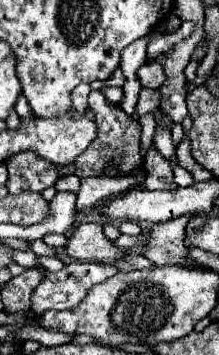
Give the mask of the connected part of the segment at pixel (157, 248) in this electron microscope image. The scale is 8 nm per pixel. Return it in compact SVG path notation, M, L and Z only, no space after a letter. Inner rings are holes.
M194 214L172 218L168 222L156 224L144 242L144 256L154 262L154 266L180 264L180 266L196 266L186 258L188 248L184 246L186 224Z

